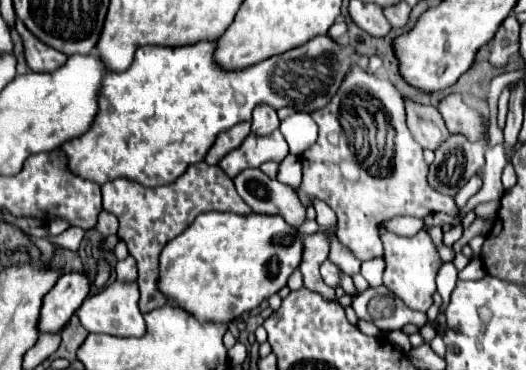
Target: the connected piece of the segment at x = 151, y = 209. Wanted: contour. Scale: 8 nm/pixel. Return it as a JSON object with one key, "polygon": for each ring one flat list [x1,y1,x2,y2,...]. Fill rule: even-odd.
{"polygon":[[205,162,191,164,183,176,179,176,175,182,165,186,147,188,143,184,135,184,129,178,117,178,105,182,101,186,101,192,103,192,103,208,119,218,119,238,127,242,129,254,137,260,137,268,139,268,137,286,141,294,139,310,143,314,171,302,163,292,159,292,157,286,159,254,169,240,179,236,203,212,223,210,223,212,235,212,243,216,251,212,251,208,235,192,233,180,219,166,209,166]]}

